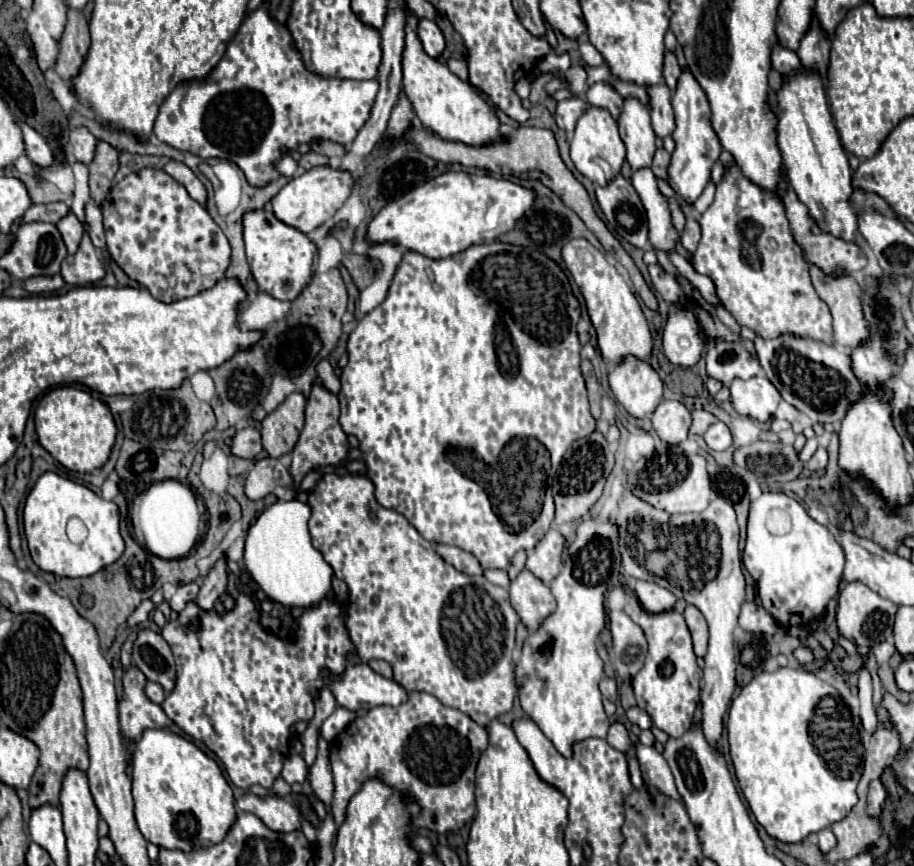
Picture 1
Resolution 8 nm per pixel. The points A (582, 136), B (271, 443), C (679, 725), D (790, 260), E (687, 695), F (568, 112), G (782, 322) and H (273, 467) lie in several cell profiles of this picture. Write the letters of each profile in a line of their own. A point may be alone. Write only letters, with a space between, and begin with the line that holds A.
A
B
C E
D G
F
H

